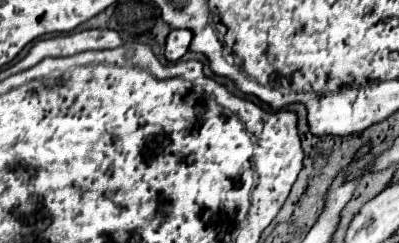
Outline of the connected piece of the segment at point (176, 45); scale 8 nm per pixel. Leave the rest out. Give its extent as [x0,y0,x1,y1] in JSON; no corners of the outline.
[165,28,193,62]

